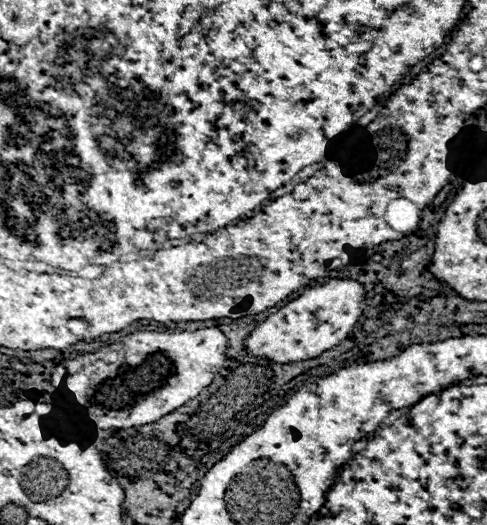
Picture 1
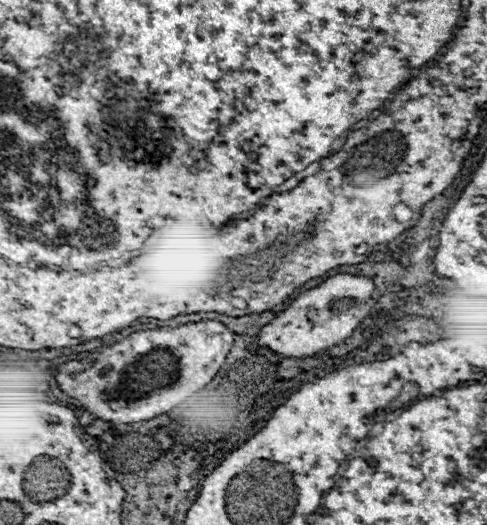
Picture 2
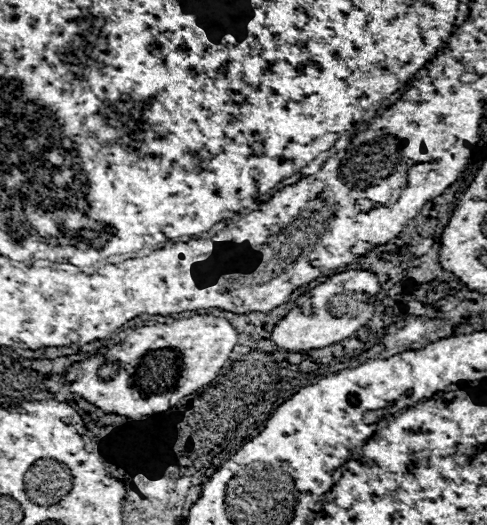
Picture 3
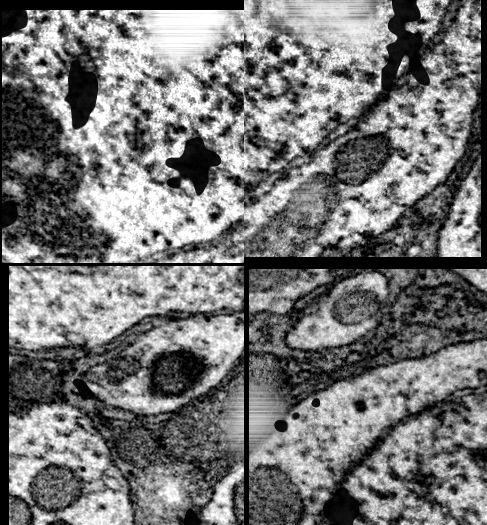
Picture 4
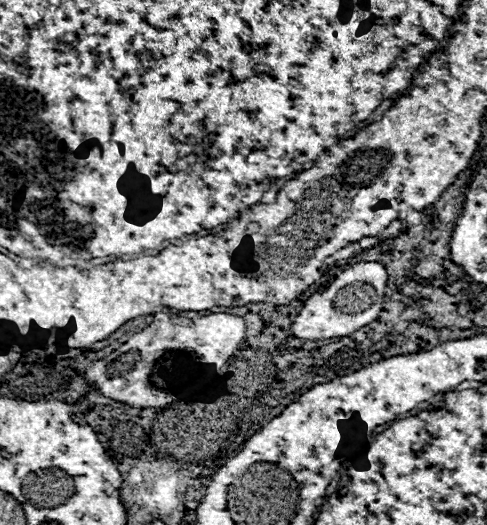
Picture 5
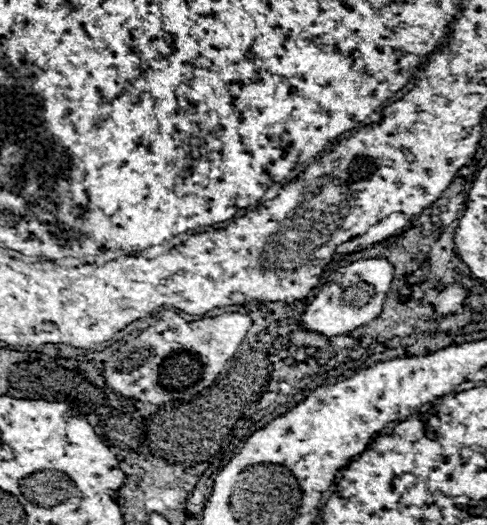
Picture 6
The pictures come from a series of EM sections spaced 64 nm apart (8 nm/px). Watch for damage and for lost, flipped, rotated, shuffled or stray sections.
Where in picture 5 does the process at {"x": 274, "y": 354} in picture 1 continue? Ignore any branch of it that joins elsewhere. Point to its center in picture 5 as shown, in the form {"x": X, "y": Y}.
{"x": 334, "y": 312}

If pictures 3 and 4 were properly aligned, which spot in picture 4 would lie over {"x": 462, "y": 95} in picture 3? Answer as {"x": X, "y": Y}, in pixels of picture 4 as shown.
{"x": 455, "y": 89}

